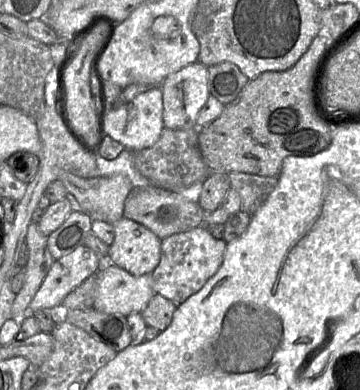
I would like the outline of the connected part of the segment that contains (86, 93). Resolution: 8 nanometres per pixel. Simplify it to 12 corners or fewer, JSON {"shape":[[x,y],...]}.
{"shape":[[102,24],[65,71],[67,112],[89,144],[96,140],[92,68],[112,31]]}

